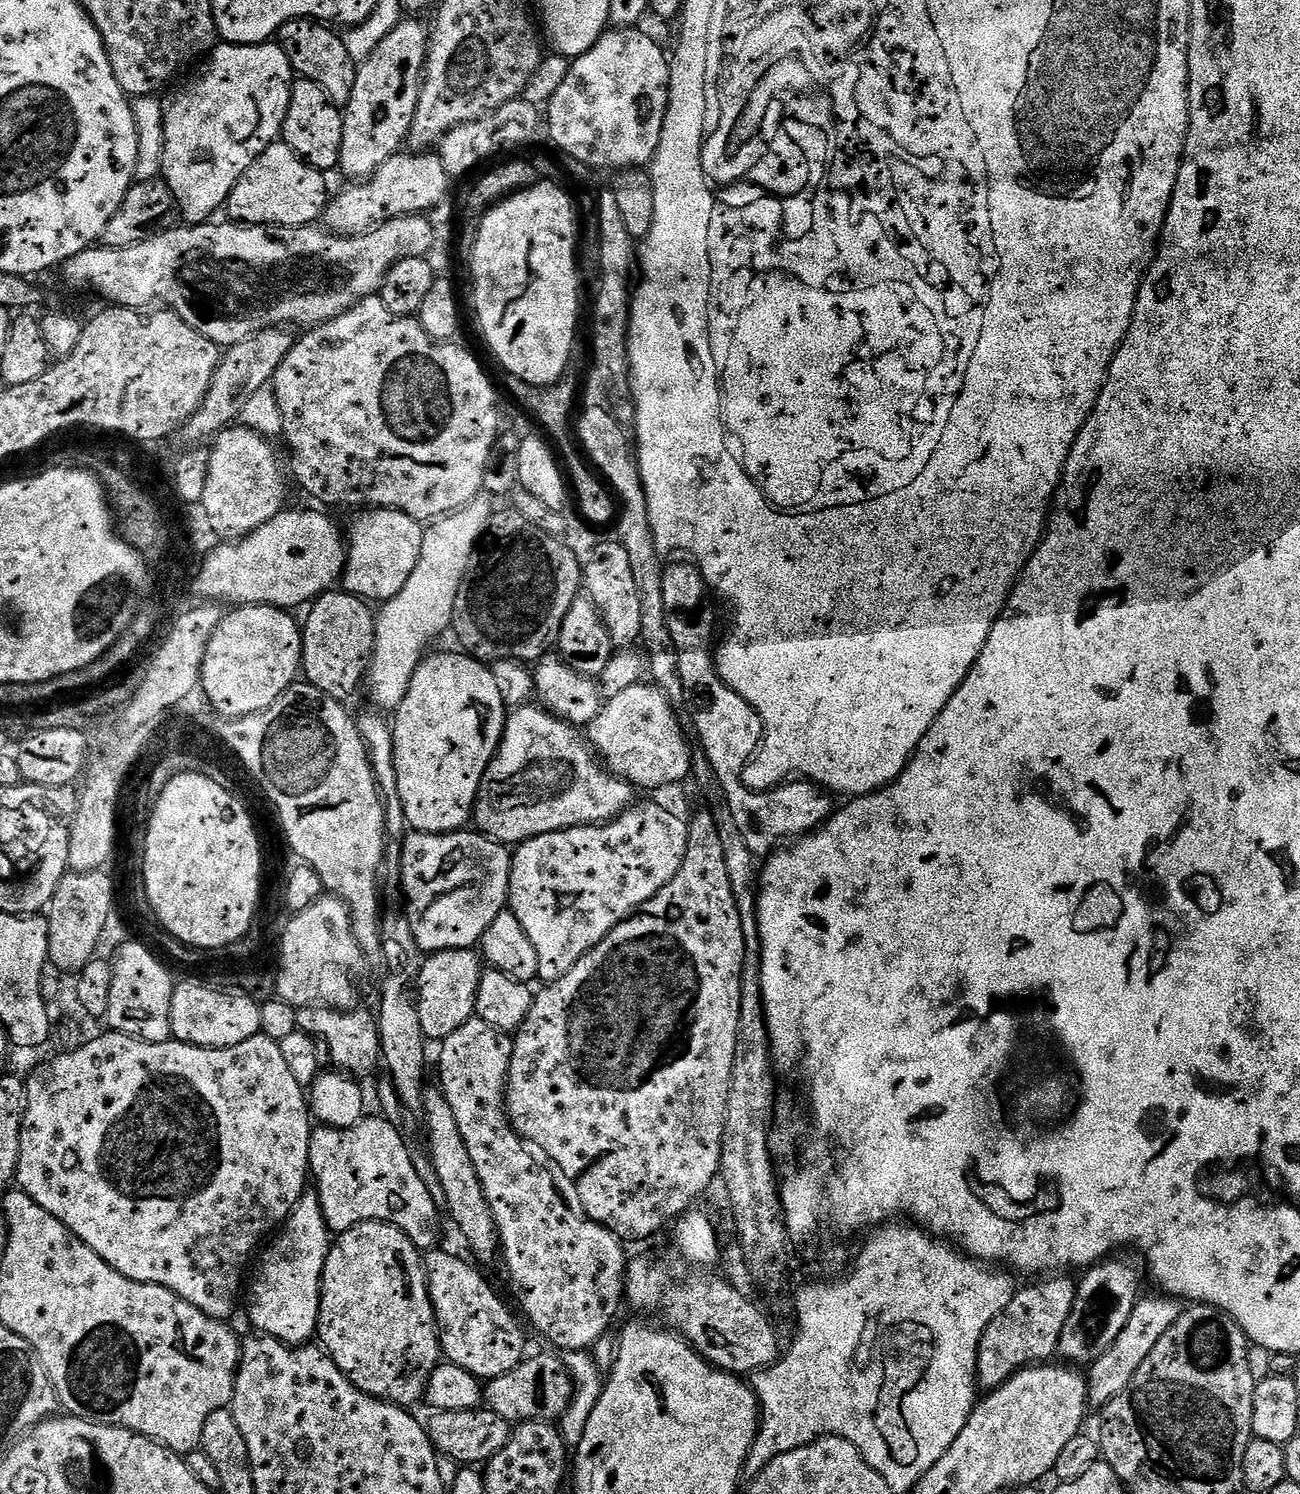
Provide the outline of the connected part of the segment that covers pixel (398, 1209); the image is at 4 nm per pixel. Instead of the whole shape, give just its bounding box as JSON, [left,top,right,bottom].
[308,1115,441,1250]

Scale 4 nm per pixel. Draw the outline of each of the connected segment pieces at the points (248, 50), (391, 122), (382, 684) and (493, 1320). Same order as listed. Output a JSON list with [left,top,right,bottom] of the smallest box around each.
[[160,42,294,225],[338,18,430,182],[366,498,493,713],[424,1250,526,1382]]

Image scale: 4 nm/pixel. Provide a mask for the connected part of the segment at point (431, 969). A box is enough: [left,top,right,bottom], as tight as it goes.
[416,948,482,1042]

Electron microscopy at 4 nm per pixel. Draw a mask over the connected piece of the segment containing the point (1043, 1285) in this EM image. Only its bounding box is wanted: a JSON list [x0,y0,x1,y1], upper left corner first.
[976,1274,1077,1389]

